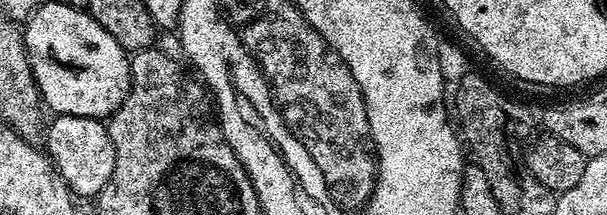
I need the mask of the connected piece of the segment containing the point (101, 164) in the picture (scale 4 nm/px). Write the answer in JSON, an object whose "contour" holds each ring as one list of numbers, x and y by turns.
{"contour":[[57,115,55,119,56,121,52,125,49,123,46,128,46,138,48,134,46,155,48,159,52,161,59,176,63,178,76,196,99,197,101,190,108,185,114,174,114,146,110,142,110,134,105,121,94,116]]}

